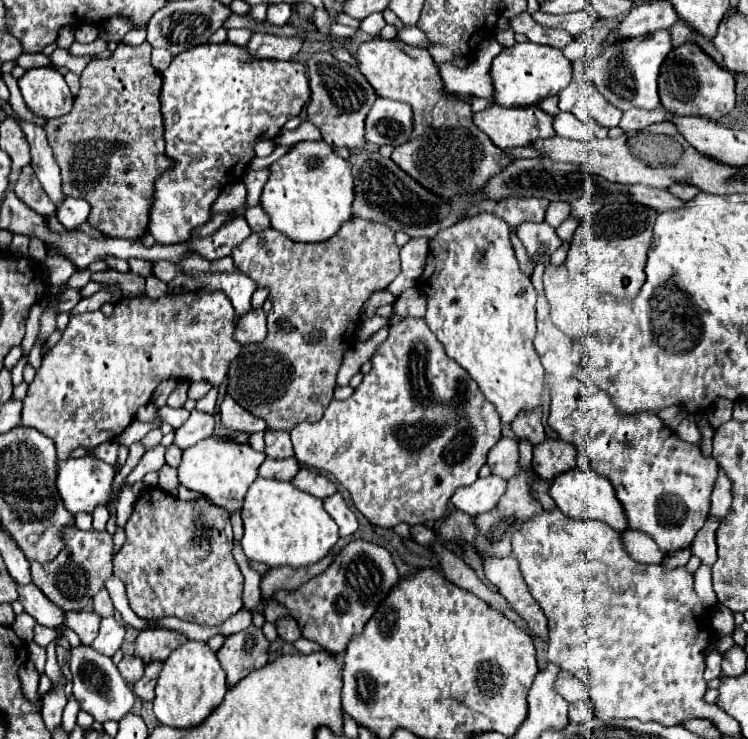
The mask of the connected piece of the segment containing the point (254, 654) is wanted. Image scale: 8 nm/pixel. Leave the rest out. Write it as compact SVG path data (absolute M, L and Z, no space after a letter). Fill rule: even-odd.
M250 626L226 638L224 646L218 650L218 660L222 670L226 670L226 680L230 688L246 678L252 670L266 666L268 646L270 642L256 626Z

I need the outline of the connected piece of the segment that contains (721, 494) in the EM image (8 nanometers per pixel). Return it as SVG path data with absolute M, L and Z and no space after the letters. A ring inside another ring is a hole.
M718 468L718 478L712 490L712 512L718 518L724 518L724 514L730 510L730 502L732 502L732 482L728 480L728 476L722 472L722 468Z

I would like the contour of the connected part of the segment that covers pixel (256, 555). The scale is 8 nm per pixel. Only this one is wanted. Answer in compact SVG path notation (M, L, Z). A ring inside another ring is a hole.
M256 478L242 508L242 548L250 560L268 566L310 566L322 560L338 542L338 524L324 510L322 500L298 490L292 482Z

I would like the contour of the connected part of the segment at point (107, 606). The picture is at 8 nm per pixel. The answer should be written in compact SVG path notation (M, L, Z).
M102 588L102 590L94 596L94 612L100 614L102 618L104 618L104 616L114 616L116 610L114 610L114 606L112 606L112 600L110 600L106 588Z

